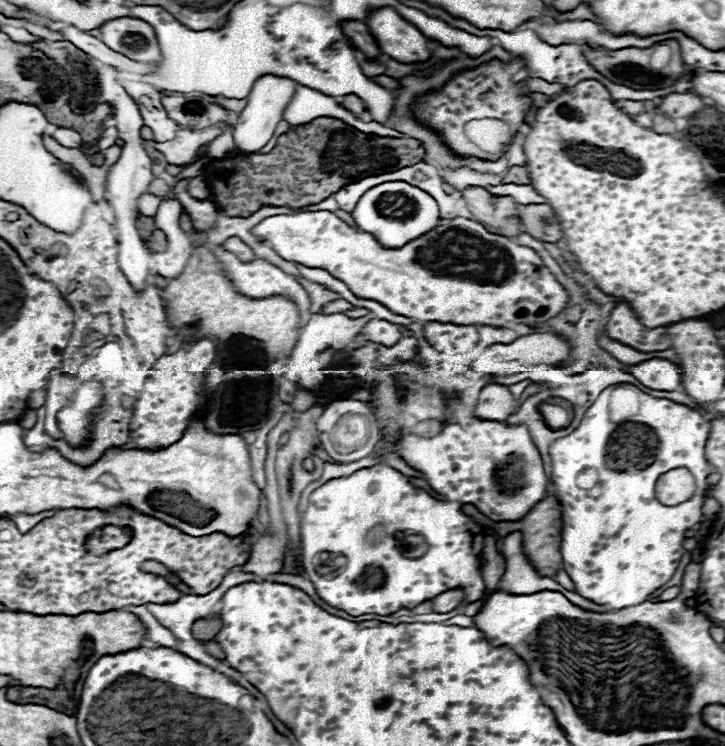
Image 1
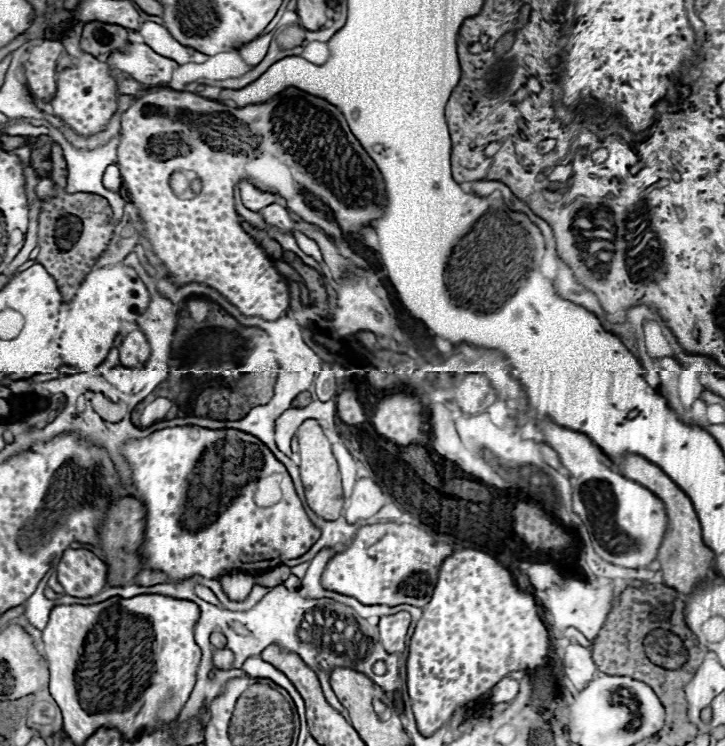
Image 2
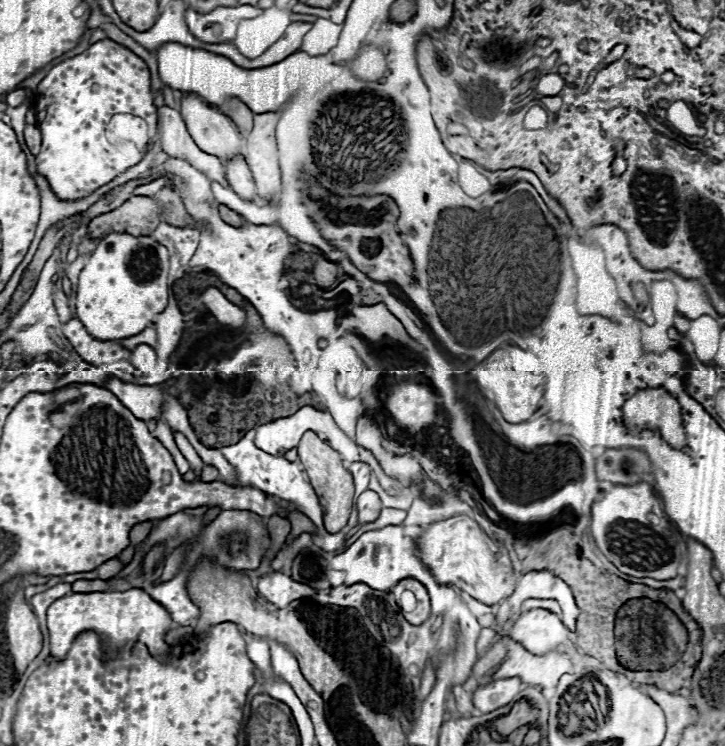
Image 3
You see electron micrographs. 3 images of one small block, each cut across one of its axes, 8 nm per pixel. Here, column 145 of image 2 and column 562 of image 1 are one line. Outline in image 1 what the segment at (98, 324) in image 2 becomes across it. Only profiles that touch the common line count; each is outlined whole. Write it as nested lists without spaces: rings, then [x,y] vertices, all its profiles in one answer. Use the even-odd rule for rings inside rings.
[[[298,212],[280,214],[262,220],[252,230],[272,244],[272,248],[290,262],[298,262],[310,268],[324,268],[334,278],[346,282],[358,298],[370,298],[382,302],[394,314],[402,314],[420,322],[450,322],[456,326],[494,326],[512,328],[518,324],[546,324],[550,318],[560,314],[570,294],[554,278],[554,274],[542,264],[540,256],[526,246],[498,234],[490,234],[480,222],[468,218],[456,218],[448,224],[436,226],[434,230],[410,240],[402,248],[384,248],[372,234],[342,222],[334,212]]]

